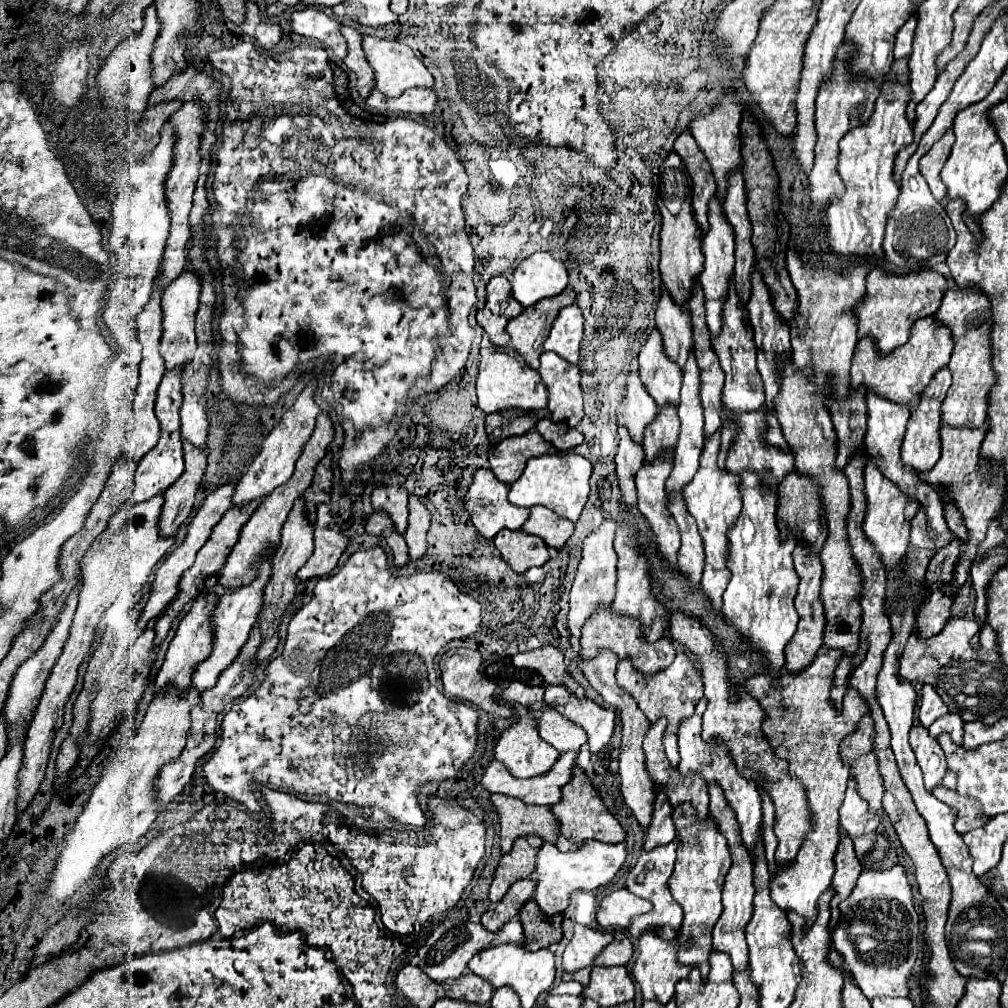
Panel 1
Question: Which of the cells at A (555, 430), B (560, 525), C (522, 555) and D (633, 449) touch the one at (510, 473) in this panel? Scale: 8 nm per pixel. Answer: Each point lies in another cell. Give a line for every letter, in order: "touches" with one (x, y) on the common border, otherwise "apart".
A: touches (543, 437)
B: apart
C: apart
D: apart

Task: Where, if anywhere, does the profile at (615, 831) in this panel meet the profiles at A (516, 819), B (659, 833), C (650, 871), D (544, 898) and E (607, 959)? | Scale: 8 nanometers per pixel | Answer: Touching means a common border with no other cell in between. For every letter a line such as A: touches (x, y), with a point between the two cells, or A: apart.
A: touches (559, 823)
B: apart
C: apart
D: touches (586, 842)
E: apart

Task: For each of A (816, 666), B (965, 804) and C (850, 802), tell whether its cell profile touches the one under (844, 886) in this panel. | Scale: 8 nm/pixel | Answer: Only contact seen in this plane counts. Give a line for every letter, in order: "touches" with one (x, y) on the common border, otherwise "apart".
A: touches (834, 860)
B: apart
C: touches (847, 834)

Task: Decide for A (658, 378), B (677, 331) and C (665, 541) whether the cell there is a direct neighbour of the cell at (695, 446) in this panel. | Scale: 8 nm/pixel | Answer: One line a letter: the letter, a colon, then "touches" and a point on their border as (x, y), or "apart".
A: touches (681, 385)
B: touches (689, 356)
C: touches (669, 473)

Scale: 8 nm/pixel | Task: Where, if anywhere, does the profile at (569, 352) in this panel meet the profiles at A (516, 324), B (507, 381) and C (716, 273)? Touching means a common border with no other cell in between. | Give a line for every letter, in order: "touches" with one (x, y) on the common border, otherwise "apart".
A: touches (552, 323)
B: apart
C: apart

